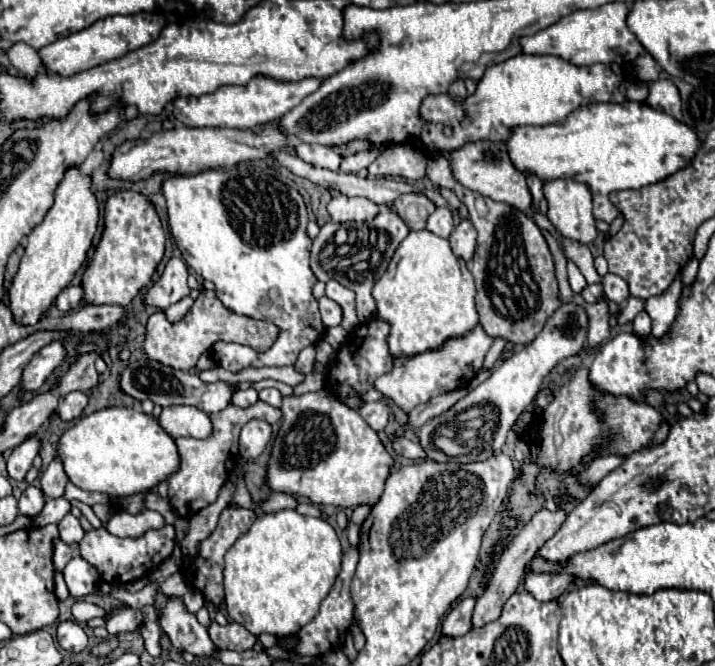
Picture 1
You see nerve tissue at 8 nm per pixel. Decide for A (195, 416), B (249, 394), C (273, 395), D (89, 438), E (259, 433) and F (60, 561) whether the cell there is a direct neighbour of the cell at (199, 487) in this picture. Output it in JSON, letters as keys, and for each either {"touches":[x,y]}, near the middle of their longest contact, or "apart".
{"A":{"touches":[199,438]},"B":{"touches":[241,407]},"C":{"touches":[269,403]},"D":{"touches":[179,459]},"E":{"touches":[241,429]},"F":"apart"}

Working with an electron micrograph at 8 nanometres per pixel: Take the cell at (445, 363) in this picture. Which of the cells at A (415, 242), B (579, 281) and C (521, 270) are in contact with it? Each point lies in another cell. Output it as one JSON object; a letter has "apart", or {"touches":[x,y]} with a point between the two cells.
{"A":{"touches":[439,347]},"B":"apart","C":{"touches":[486,332]}}

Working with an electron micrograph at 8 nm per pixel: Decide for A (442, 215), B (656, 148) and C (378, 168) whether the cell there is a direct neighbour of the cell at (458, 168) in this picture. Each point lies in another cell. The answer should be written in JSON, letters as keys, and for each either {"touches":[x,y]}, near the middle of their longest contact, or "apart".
{"A":"apart","B":{"touches":[510,159]},"C":"apart"}

